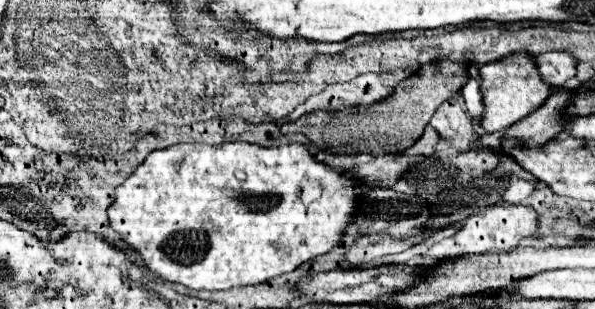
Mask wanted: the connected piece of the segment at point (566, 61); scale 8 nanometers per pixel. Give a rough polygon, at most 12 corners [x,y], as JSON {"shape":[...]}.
{"shape":[[567,51],[537,55],[541,77],[563,87],[577,73]]}

